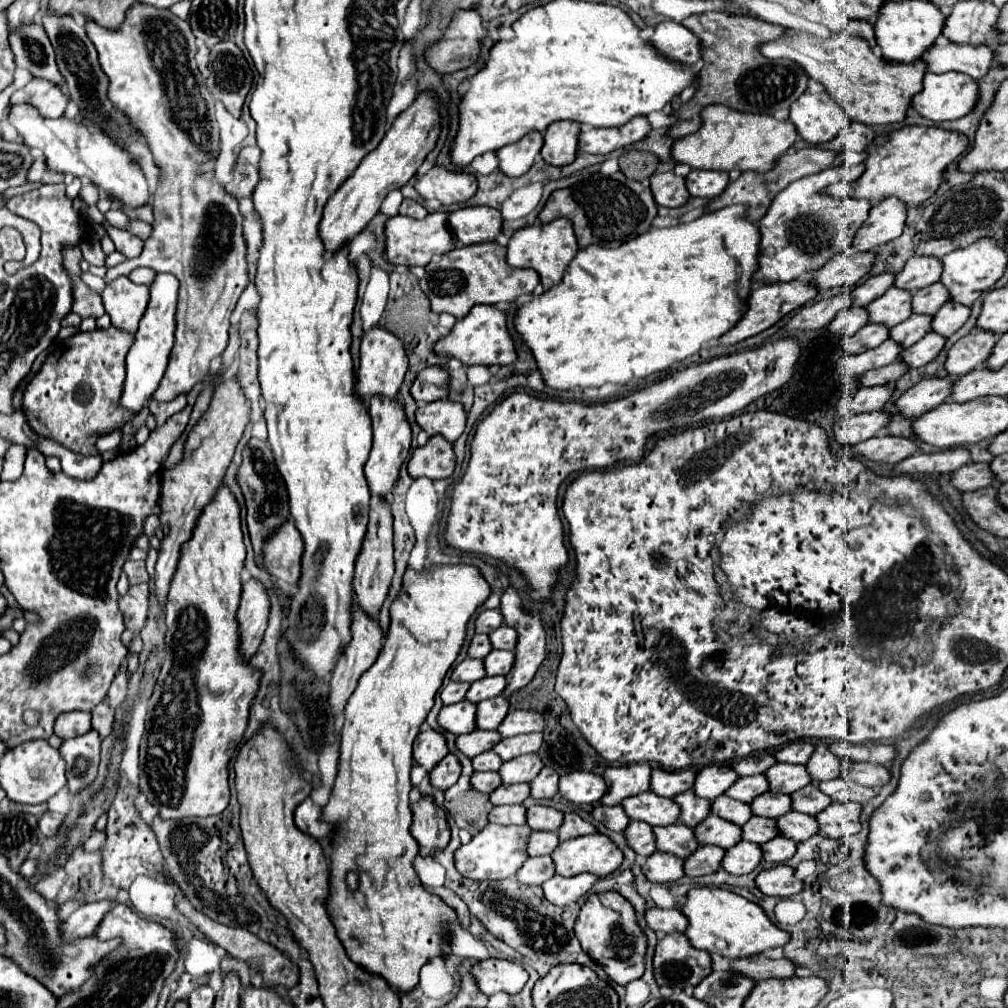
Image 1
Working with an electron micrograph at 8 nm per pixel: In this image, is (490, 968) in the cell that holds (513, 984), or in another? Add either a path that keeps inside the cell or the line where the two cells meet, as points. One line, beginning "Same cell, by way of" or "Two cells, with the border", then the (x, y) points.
Same cell, by way of (502, 977)

